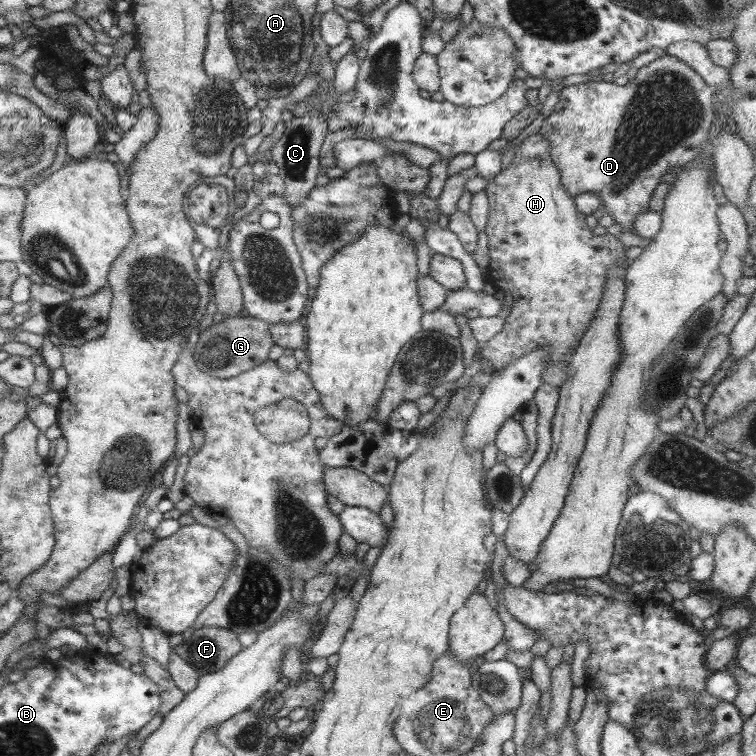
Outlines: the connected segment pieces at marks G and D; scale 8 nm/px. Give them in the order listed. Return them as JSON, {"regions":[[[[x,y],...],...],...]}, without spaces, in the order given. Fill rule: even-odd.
{"regions":[[[[242,315],[225,317],[217,327],[207,328],[198,334],[193,359],[201,371],[217,378],[231,378],[267,360],[267,352],[273,344],[269,324],[264,320]]],[[[665,55],[638,68],[633,79],[622,86],[604,81],[564,86],[558,92],[559,102],[538,132],[549,141],[550,158],[561,172],[561,183],[567,193],[572,196],[597,194],[603,202],[602,213],[613,218],[620,233],[633,233],[635,214],[650,210],[651,194],[661,176],[669,170],[684,167],[702,154],[707,134],[715,122],[714,93],[714,87],[708,86],[690,66]]]]}

